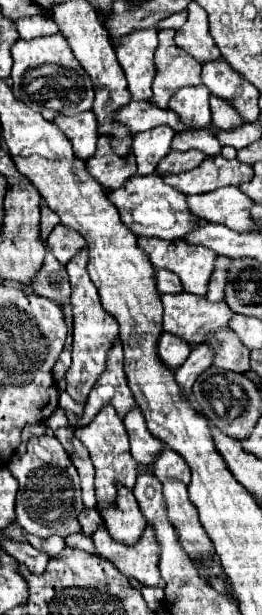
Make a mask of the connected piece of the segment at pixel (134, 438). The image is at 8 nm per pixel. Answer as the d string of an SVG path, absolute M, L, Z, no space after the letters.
M134 407L126 417L124 417L124 425L126 425L126 431L128 431L128 437L130 437L130 451L132 451L132 457L138 461L138 463L154 463L156 457L162 453L164 449L164 443L156 437L150 435L146 423L144 423L144 415L140 413L138 407Z

